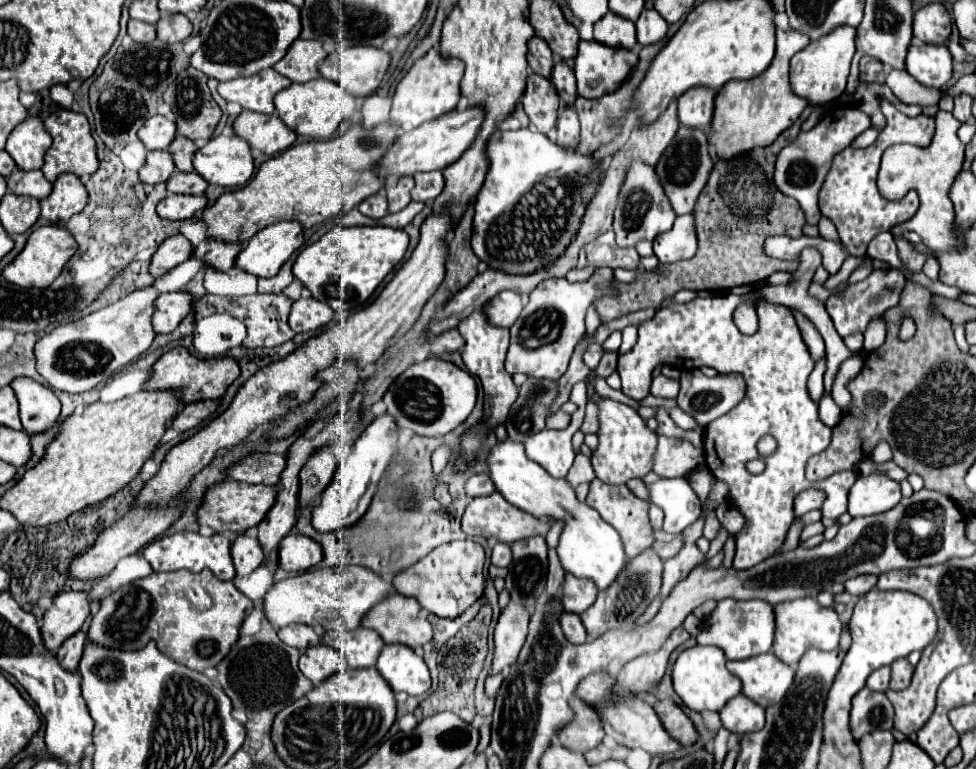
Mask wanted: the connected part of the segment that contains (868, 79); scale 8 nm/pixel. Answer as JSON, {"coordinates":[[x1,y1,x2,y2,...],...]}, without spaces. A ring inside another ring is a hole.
{"coordinates":[[862,57,860,59,860,81,862,83,884,83,884,71,882,63,872,59,872,57]]}

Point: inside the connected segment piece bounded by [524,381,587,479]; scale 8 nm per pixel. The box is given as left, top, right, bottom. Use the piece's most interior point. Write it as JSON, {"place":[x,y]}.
{"place":[552,449]}

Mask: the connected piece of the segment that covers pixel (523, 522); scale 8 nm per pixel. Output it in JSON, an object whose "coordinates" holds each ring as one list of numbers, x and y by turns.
{"coordinates":[[494,491,492,495,486,495,486,497,474,497,470,499,466,511,464,511,464,517,462,517,462,531,470,537,494,537,498,541,504,541,504,543,514,543,518,539,524,539,524,537,532,537,532,535,546,535,550,529,550,523,548,521,542,521,542,519,536,519,534,515,518,509,518,507,512,507,498,491]]}

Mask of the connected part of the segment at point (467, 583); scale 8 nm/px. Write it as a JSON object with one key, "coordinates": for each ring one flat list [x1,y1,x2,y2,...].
{"coordinates":[[472,539,444,543,436,547,432,553,428,553,416,565,398,573,392,585,400,595,414,597,426,611,438,617,456,619,484,595,484,587,486,587,484,561,486,555,482,545]]}

